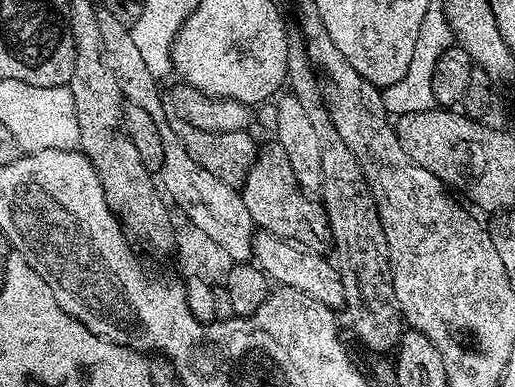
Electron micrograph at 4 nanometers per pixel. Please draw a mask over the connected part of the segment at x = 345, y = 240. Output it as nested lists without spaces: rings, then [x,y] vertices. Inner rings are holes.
[[[291,38],[288,45],[286,78],[289,90],[300,101],[304,113],[308,113],[312,129],[316,129],[316,137],[320,137],[322,146],[320,202],[330,222],[333,242],[335,244],[338,242],[346,250],[345,274],[342,276],[346,298],[345,314],[350,314],[354,335],[362,342],[361,346],[365,350],[371,353],[393,352],[404,334],[404,320],[402,310],[398,308],[396,301],[394,278],[390,275],[390,254],[382,222],[378,216],[378,204],[374,201],[373,190],[362,175],[354,151],[348,149],[348,145],[344,145],[344,141],[332,125],[323,92],[320,90],[319,76],[308,62],[306,45],[301,38]]]

